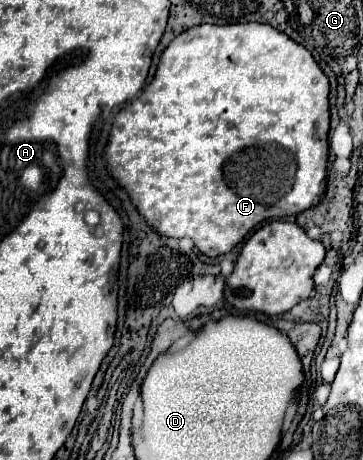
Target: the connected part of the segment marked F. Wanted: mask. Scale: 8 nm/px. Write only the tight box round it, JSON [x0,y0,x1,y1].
[104,24,330,256]

